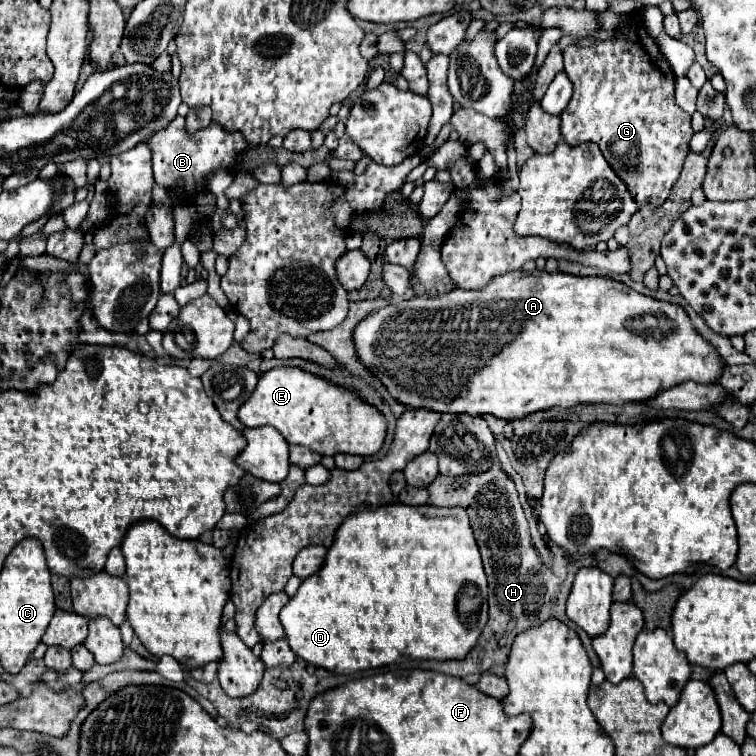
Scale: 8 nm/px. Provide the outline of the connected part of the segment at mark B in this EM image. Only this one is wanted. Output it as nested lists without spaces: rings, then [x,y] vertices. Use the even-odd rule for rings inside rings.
[[[176,117],[166,129],[158,131],[150,141],[148,147],[152,151],[152,163],[154,163],[154,179],[162,187],[174,187],[184,185],[186,195],[192,199],[196,191],[202,191],[206,173],[220,169],[226,169],[234,165],[236,155],[246,149],[246,141],[240,133],[228,133],[218,127],[218,123],[212,123],[210,127],[188,135],[184,129],[184,117]]]

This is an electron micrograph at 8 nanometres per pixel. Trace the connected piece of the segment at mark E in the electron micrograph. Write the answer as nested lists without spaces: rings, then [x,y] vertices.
[[[274,367],[262,373],[254,393],[238,409],[238,419],[246,427],[272,425],[290,445],[304,445],[320,455],[350,453],[368,457],[378,453],[386,437],[386,419],[378,409],[298,367]]]

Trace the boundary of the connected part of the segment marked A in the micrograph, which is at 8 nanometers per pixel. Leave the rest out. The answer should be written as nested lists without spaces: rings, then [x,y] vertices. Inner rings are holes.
[[[540,269],[534,271],[514,271],[506,275],[492,277],[492,281],[484,289],[458,289],[454,287],[448,293],[428,297],[428,295],[418,295],[410,297],[400,303],[390,303],[382,309],[372,311],[366,315],[352,331],[352,343],[358,353],[360,363],[380,379],[380,383],[390,391],[390,395],[406,405],[408,409],[428,409],[428,411],[438,411],[438,413],[466,413],[466,415],[494,415],[500,419],[522,419],[526,415],[532,415],[536,411],[546,411],[552,407],[574,407],[580,403],[612,403],[612,405],[622,405],[622,403],[640,403],[646,399],[652,399],[658,395],[658,391],[666,391],[666,387],[674,387],[686,379],[698,381],[698,383],[714,383],[720,373],[722,373],[722,359],[714,355],[714,347],[710,347],[702,335],[698,335],[686,315],[686,311],[680,305],[670,305],[664,301],[656,301],[652,297],[644,297],[636,293],[634,289],[626,287],[620,281],[614,281],[610,277],[580,277],[580,275],[570,275],[570,273],[546,273]]]

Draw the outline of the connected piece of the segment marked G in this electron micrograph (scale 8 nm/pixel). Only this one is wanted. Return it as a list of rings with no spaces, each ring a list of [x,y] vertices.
[[[630,21],[622,25],[616,37],[610,41],[600,41],[592,47],[564,49],[564,71],[574,85],[574,95],[566,111],[560,115],[562,139],[572,147],[584,141],[598,143],[610,167],[630,189],[634,201],[638,205],[660,207],[680,177],[694,131],[690,127],[690,115],[674,103],[674,73],[660,53],[656,41],[646,33],[644,27],[640,37],[640,21]]]

